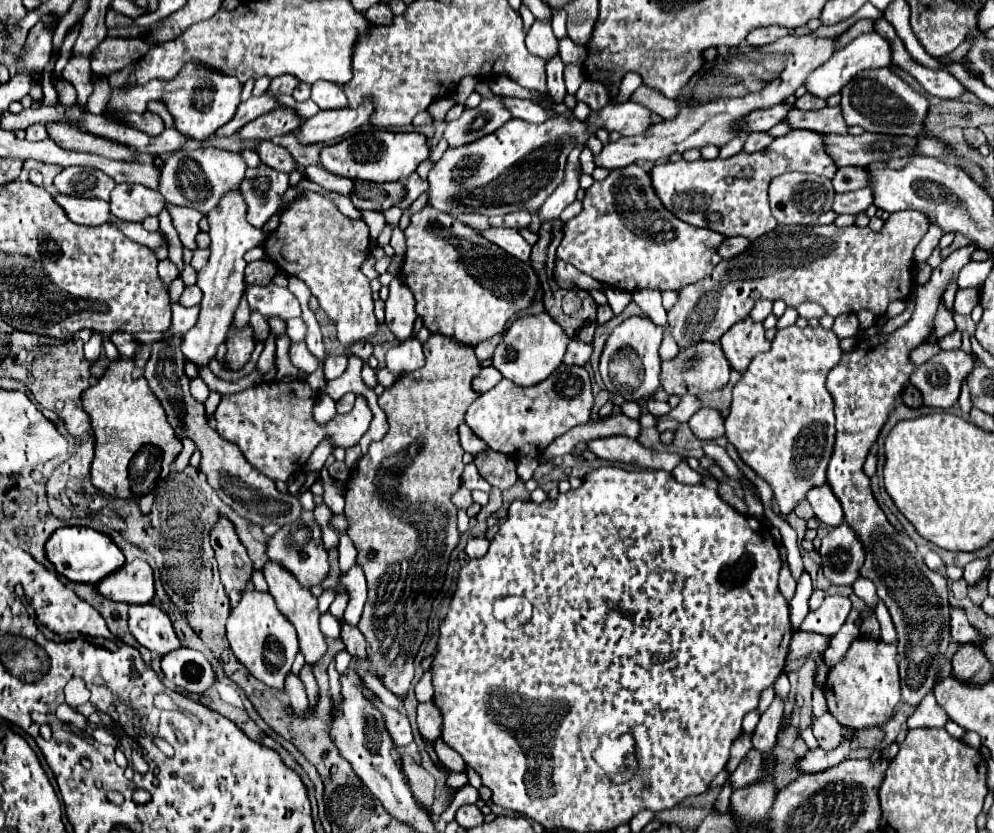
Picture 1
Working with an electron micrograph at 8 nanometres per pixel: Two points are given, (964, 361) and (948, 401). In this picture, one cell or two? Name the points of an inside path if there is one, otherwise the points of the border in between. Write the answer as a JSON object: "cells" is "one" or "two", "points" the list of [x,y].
{"cells":"one","points":[[952,380]]}

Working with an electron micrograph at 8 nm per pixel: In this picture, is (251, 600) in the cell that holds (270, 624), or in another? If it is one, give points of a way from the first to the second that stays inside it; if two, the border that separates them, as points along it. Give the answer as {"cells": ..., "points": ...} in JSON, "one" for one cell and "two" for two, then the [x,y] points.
{"cells":"one","points":[[270,623]]}

